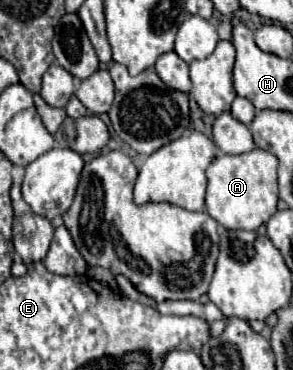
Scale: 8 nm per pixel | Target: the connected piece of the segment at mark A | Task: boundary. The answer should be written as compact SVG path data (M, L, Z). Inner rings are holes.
M255 148L245 154L217 154L207 168L207 212L227 230L257 230L277 212L277 158L261 148Z

